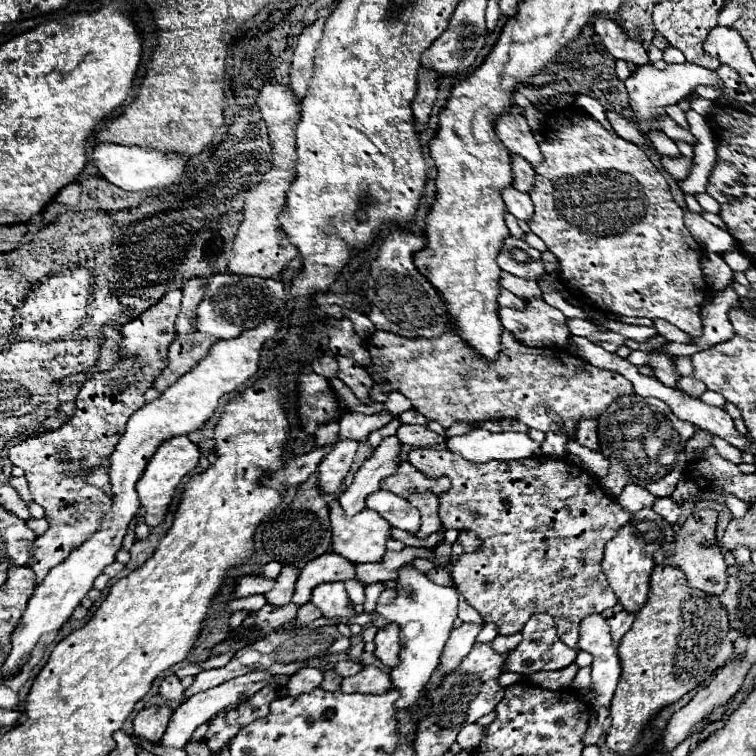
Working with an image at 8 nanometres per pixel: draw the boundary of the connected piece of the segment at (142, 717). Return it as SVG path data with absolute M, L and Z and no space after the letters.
M168 704L146 706L134 718L134 734L156 744L164 736L164 730L168 726L170 716L172 716L172 708Z

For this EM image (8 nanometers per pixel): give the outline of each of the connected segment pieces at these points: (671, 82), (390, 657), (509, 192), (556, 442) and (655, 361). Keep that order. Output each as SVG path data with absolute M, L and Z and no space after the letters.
M690 62L668 64L664 70L656 70L654 66L636 68L636 72L626 80L626 92L630 96L630 110L632 110L630 120L634 120L636 124L644 124L644 122L656 120L660 106L676 104L678 102L678 94L686 94L688 96L698 84L720 86L720 80L718 80L714 70L706 70L706 68L690 64Z
M386 624L384 628L378 630L374 642L376 642L374 656L380 658L384 666L392 668L396 664L396 658L400 656L400 626Z
M506 188L506 190L502 190L502 198L506 204L506 210L510 214L514 214L518 220L526 220L526 222L532 220L534 206L532 206L532 200L528 194L518 192L516 188Z
M548 432L546 440L542 444L542 454L550 456L550 458L564 458L566 442L568 442L568 438L564 438L560 432Z
M656 354L650 358L648 362L652 368L654 368L654 376L668 384L668 386L676 386L678 382L678 374L674 372L674 364L672 364L672 358L670 356L664 356L664 354Z

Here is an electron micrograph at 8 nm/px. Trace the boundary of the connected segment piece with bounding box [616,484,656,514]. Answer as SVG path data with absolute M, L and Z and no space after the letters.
M628 484L624 488L624 492L616 500L624 506L624 510L628 510L630 514L634 514L636 510L642 510L642 506L650 508L656 502L656 496L652 496L648 490L640 488L636 484Z

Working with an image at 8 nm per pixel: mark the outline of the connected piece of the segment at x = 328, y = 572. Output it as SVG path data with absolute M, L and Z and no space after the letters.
M336 552L322 554L320 558L314 558L308 562L298 578L296 592L292 596L292 602L302 606L310 602L312 590L324 582L336 582L336 580L348 580L356 574L356 566L348 562L346 558L340 558Z

